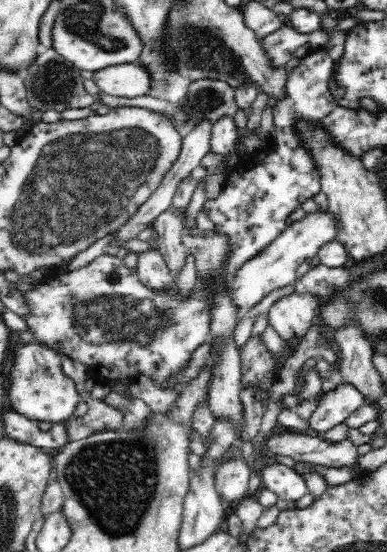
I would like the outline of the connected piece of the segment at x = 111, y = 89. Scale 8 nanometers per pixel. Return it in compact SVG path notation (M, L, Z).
M137 63L119 64L94 71L92 75L99 91L119 97L149 94L149 74Z

